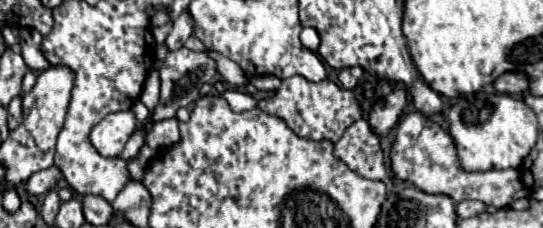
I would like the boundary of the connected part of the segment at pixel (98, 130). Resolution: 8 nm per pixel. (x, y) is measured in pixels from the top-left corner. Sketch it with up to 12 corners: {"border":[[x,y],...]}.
{"border":[[132,110],[108,114],[90,140],[102,156],[118,156],[136,130]]}

